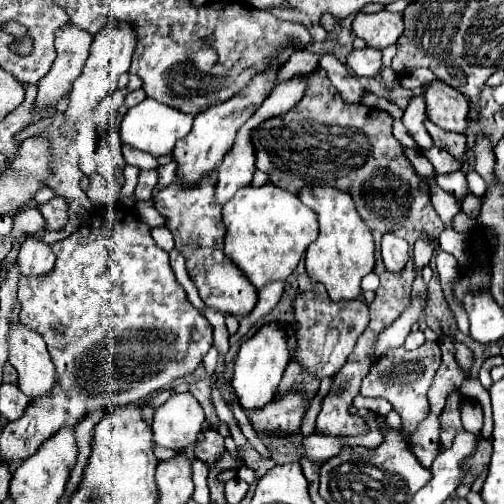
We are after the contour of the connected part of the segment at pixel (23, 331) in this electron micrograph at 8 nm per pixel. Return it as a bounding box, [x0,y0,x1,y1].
[7,321,55,399]

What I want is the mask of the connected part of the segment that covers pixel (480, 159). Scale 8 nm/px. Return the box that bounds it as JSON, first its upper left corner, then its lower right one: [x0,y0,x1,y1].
[475,137,493,185]

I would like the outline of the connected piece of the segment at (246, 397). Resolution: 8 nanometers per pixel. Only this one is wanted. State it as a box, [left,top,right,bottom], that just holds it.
[231,323,291,411]

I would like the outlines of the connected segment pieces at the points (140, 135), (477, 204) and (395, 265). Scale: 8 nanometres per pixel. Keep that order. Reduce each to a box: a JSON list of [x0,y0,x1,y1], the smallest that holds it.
[[121,99,193,157],[461,195,483,217],[381,235,409,271]]

